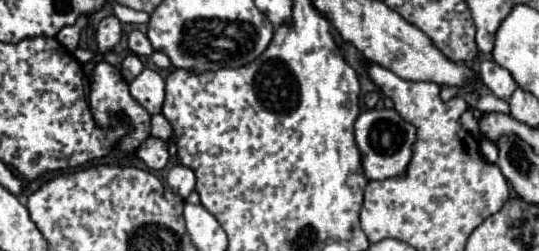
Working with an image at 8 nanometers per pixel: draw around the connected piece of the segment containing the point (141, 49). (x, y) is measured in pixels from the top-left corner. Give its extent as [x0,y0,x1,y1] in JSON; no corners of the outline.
[128,31,152,57]

